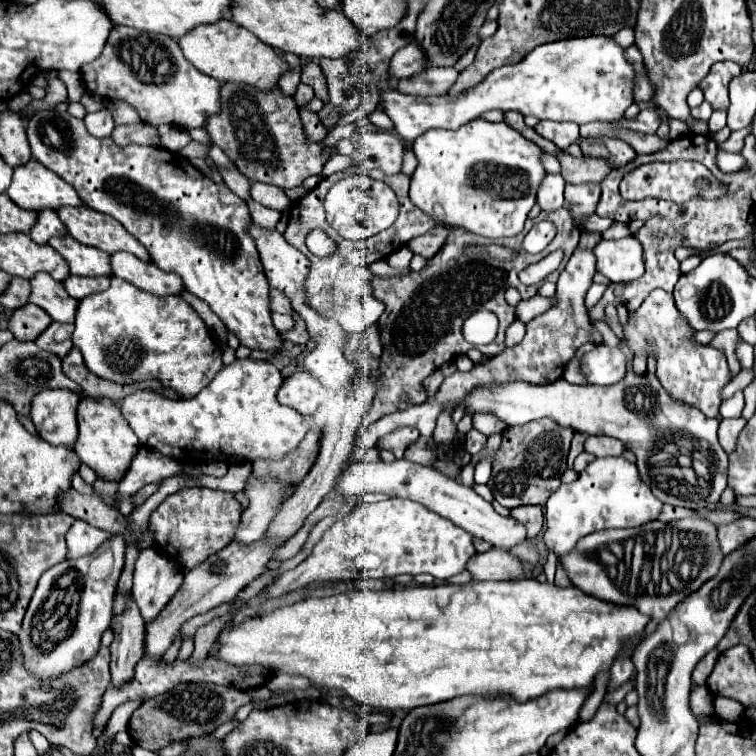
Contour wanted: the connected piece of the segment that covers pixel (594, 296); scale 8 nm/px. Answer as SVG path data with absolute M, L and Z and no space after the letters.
M592 283L592 287L588 289L588 299L586 299L586 307L592 307L598 303L598 299L602 297L602 293L606 291L606 285L598 285L598 283Z

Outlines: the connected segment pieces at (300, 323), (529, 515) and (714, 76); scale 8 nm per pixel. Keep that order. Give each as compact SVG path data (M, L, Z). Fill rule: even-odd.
M294 313L293 319L295 321L294 329L281 333L280 336L282 340L288 340L298 345L305 345L310 339L305 322L297 313Z
M524 505L524 507L514 507L510 515L520 521L528 529L528 537L536 537L542 529L544 517L542 517L542 507L538 505Z
M722 61L712 67L712 71L698 83L698 87L704 93L704 99L712 105L712 109L728 109L728 83L736 75L740 75L742 69L732 61Z

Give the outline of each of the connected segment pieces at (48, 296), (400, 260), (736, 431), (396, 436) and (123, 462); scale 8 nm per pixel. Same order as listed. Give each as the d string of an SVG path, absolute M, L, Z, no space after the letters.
M38 273L30 281L30 285L32 285L30 303L42 307L52 317L52 321L58 321L58 323L74 323L78 301L72 299L64 291L64 285L62 283L54 281L48 273Z
M400 247L400 249L396 249L396 253L388 255L388 259L386 259L386 261L388 261L392 267L404 269L404 267L408 267L408 265L410 265L410 259L412 259L412 251L410 251L408 247Z
M722 419L720 421L720 429L718 429L718 435L720 435L720 445L726 453L730 453L736 445L736 439L740 435L740 431L744 429L746 425L746 419Z
M414 427L396 429L394 433L390 433L378 441L378 449L388 449L394 453L396 459L400 459L404 455L404 451L408 449L408 445L412 445L418 437L420 437L420 433Z
M82 397L78 405L78 439L74 443L74 453L80 457L80 461L98 475L98 479L104 481L120 481L124 473L128 471L134 455L138 453L138 439L134 431L128 427L126 419L120 413L118 405L112 405L108 399L92 399Z

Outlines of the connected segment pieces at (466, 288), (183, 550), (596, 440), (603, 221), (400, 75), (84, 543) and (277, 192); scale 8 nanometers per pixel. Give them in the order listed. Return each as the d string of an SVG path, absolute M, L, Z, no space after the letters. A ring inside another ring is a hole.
M562 207L560 211L552 211L550 215L542 211L535 220L542 221L547 218L556 225L558 233L556 233L554 241L538 255L528 255L528 253L520 251L516 261L512 261L512 263L500 263L488 255L478 255L478 257L470 257L470 259L464 257L464 249L472 243L504 243L504 245L516 247L518 241L521 241L533 227L534 220L527 219L519 237L512 237L506 241L504 239L490 241L490 239L472 235L464 229L448 227L450 233L448 233L444 247L432 259L428 259L428 265L422 271L418 271L418 273L412 271L404 277L394 277L390 281L382 279L382 277L374 277L376 297L380 295L378 299L386 303L388 323L378 323L384 353L380 357L380 379L376 383L376 397L374 397L372 407L368 411L370 421L378 421L384 415L408 409L408 407L424 403L428 399L422 381L426 377L430 377L444 361L454 361L458 355L464 355L468 349L472 349L472 345L466 343L466 339L462 337L462 323L474 311L478 311L478 309L492 311L500 321L496 339L488 345L481 346L482 354L494 357L500 351L504 351L504 331L516 319L514 307L508 305L504 299L504 291L508 287L514 287L514 289L518 289L522 299L530 299L532 295L536 295L536 289L540 287L540 283L538 285L522 285L518 279L518 273L522 269L526 269L528 265L538 263L548 253L562 249L564 259L562 259L560 267L552 275L548 275L548 281L554 281L554 277L558 277L562 273L562 269L566 267L566 263L568 263L568 259L570 259L570 255L576 249L578 239L580 239L580 231L572 225L568 209ZM396 339L398 339L398 359L396 359L396 355L392 359L388 349ZM388 363L390 363L390 377L388 377Z
M186 487L180 489L178 493L168 495L150 515L156 549L164 555L174 557L184 569L198 567L212 553L228 545L232 541L238 521L240 521L240 503L234 499L234 495L204 487Z
M588 437L584 449L596 457L610 457L610 455L616 457L616 455L622 455L626 447L612 437Z
M596 213L584 219L583 225L584 228L589 232L600 232L607 230L614 221L610 218L601 218L598 217Z
M410 43L404 49L400 49L390 63L392 77L396 79L408 79L412 75L418 75L424 67L424 53L420 51L418 43Z
M76 519L72 529L66 533L66 545L68 545L68 555L66 559L76 559L84 555L92 555L100 543L106 543L106 531L100 531L92 525L88 525L82 519Z
M252 183L250 195L254 201L276 209L276 211L286 211L290 205L290 199L286 197L286 193L274 185L266 185L266 183Z

